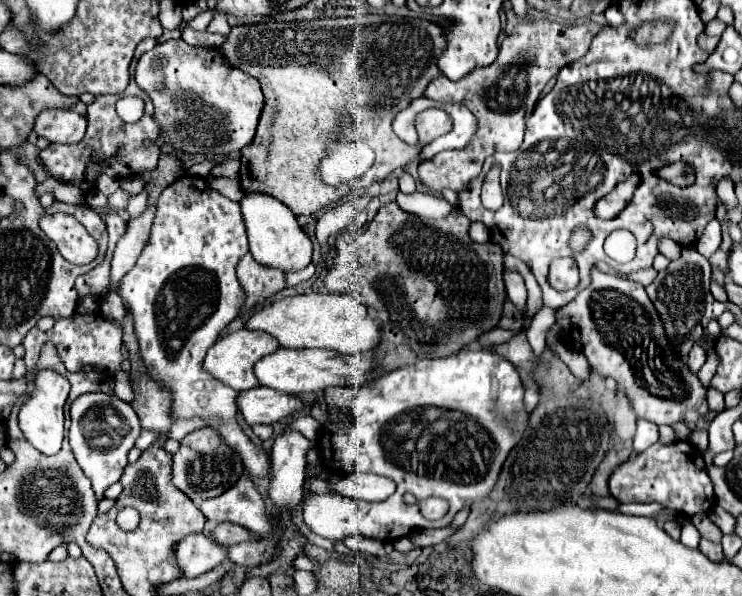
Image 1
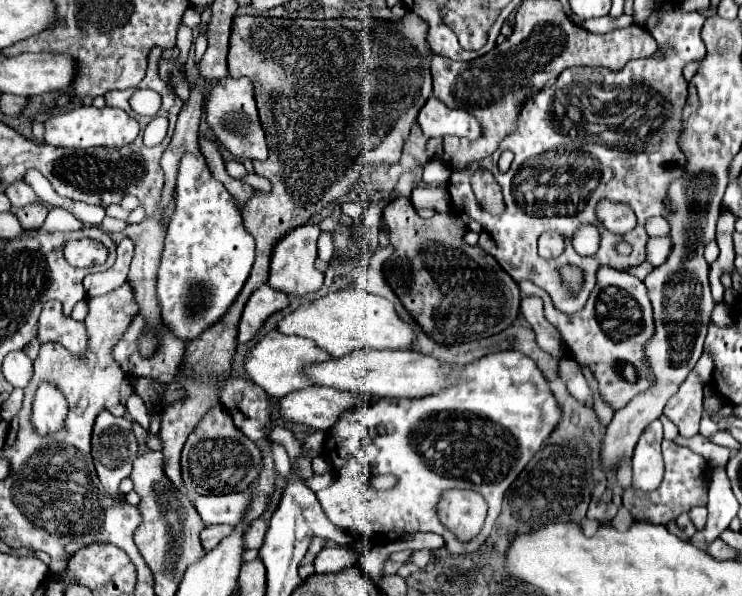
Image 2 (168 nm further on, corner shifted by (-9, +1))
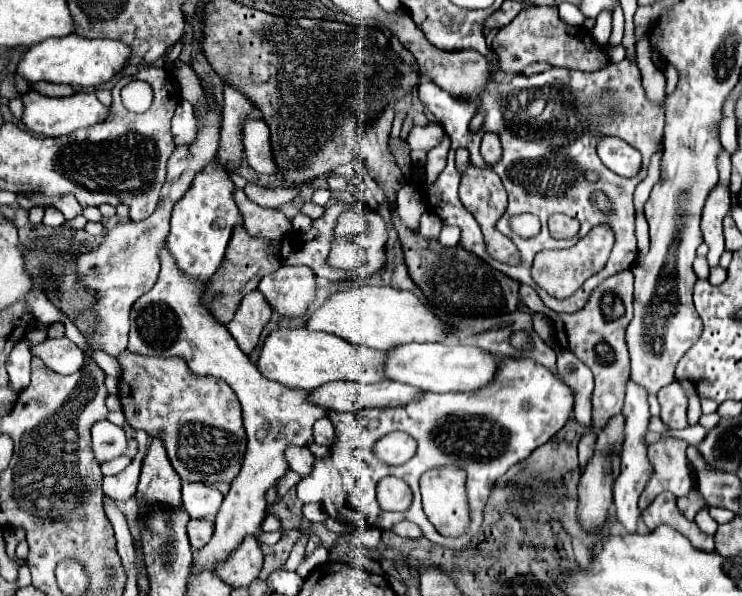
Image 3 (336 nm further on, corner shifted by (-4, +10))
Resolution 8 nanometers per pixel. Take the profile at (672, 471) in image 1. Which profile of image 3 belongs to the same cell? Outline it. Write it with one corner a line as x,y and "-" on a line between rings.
667,438
649,446
653,474
641,492
639,508
645,510
661,492
669,490
675,496
685,496
693,488
693,472
687,460
687,442

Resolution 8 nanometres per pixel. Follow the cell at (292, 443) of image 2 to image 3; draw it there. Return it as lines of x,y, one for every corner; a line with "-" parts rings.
291,446
291,450
287,452
287,462
291,466
291,470
295,470
301,478
307,478
313,470
313,464
315,464
315,458
313,454
309,452
309,448
297,448
297,446

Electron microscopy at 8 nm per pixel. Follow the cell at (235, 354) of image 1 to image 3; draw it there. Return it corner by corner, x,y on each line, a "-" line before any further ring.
285,328
285,330
271,332
271,336
265,340
257,368
261,370
261,374
289,388
315,390
317,386
323,386
335,380
353,380
363,384
383,382
387,380
383,370
385,360
387,360
387,354
381,350
353,346
351,342
345,342
343,338
337,338
333,334

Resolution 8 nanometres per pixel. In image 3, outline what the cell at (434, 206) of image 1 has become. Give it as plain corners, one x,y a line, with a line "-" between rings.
426,210
420,218
419,233
425,239
437,239
443,223
440,218
429,210

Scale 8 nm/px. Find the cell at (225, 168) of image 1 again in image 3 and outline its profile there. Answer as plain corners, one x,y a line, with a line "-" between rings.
247,184
245,194
249,200
257,202
259,206
269,206
269,208
279,208
287,202
291,202
297,194
299,194
299,186
291,186
291,188
265,188
265,186
255,186
255,184

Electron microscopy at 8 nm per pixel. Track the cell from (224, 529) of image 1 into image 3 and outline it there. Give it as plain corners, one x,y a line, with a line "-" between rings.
191,520
187,524
187,536
189,536
193,550
203,548
213,536
213,522
211,520

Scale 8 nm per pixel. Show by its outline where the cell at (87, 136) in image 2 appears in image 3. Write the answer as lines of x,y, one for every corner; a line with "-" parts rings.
29,90
27,94
23,94
23,106
25,108
23,108
21,122
31,132
41,134
41,136
51,136
51,138
71,134
77,128
89,128
89,126
109,118
109,108
105,108
95,98
93,92
77,92
77,94
67,96
67,98
49,98
49,96
43,96
43,94
35,92
35,90

